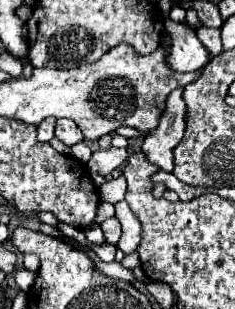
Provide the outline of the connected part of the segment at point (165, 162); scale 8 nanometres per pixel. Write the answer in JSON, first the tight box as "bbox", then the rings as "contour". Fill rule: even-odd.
{"bbox":[142,89,186,173],"contour":[[[182,89],[170,93],[166,101],[166,113],[160,119],[160,125],[150,131],[142,143],[142,151],[146,153],[148,161],[158,165],[160,169],[172,173],[174,169],[174,147],[180,143],[184,129],[186,129],[186,105],[182,99]]]}

